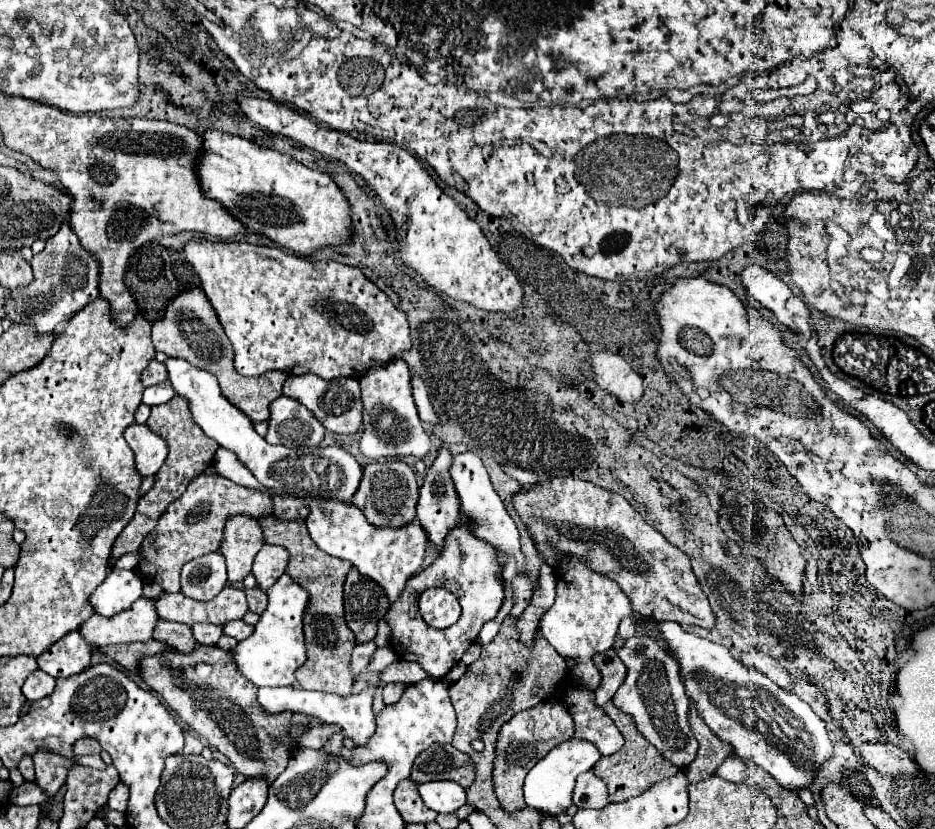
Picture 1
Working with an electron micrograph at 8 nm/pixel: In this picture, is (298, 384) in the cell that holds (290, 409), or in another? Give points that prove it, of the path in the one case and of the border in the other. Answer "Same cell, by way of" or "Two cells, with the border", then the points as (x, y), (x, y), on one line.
Two cells, with the border (282, 396), (296, 399), (301, 405), (312, 411), (314, 418), (319, 420), (319, 423), (323, 425), (326, 432)

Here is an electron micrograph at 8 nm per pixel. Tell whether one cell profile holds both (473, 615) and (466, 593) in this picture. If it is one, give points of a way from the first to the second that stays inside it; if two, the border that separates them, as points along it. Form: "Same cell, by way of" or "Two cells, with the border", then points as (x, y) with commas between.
Same cell, by way of (472, 604)

